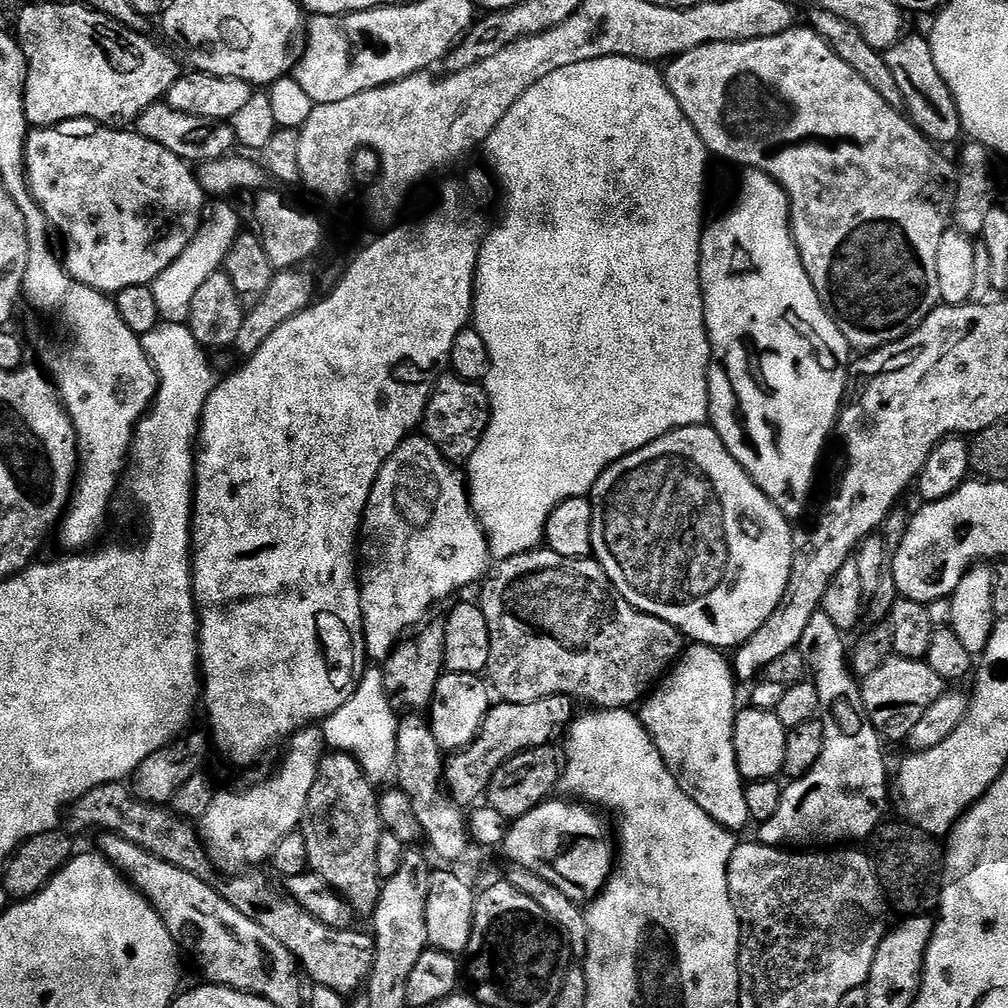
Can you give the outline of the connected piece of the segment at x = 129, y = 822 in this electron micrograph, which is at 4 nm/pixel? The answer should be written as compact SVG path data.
M124 782L103 784L82 794L67 809L66 828L72 834L97 828L97 833L121 836L134 842L134 846L140 846L142 850L195 876L208 878L214 872L212 862L208 859L208 852L200 840L199 831L189 821L183 820L167 807L142 802Z

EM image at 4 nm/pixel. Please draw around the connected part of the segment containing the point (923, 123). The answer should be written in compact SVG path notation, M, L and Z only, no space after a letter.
M905 35L903 38L897 40L894 46L890 46L883 53L886 66L890 66L890 74L894 74L894 82L898 82L898 90L902 90L902 98L904 99L904 108L907 115L910 117L912 123L919 128L921 134L937 146L952 144L956 139L961 139L962 129L960 127L958 106L950 94L950 86L946 86L942 74L938 74L938 66L934 66L934 54L932 53L929 37L927 35L907 36Z

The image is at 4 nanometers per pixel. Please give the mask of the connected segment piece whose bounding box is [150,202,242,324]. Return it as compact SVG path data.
M228 202L217 204L220 205L213 210L212 217L209 220L207 217L199 225L195 235L189 239L186 250L182 250L180 257L170 266L166 266L166 270L162 270L162 274L158 274L158 278L150 285L154 302L158 302L161 321L170 324L183 324L187 321L190 302L194 302L194 293L201 288L202 282L206 282L206 278L223 269L224 259L230 254L230 246L234 246L236 237L242 231L240 216Z

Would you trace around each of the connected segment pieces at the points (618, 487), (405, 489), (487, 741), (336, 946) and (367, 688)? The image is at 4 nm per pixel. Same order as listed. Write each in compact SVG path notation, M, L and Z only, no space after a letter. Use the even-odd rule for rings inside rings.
M707 423L695 424L667 432L662 438L642 446L642 450L634 450L634 454L624 456L610 465L603 476L592 487L590 493L592 501L592 556L602 566L610 582L616 587L616 592L630 602L638 610L651 616L662 618L662 622L670 622L689 641L698 644L708 644L711 648L721 650L735 650L755 634L762 622L774 614L776 607L782 602L786 594L786 586L790 582L790 566L792 565L792 537L794 528L791 528L789 517L780 511L774 502L770 502L764 493L752 481L752 475L736 459L722 442L716 429ZM608 480L620 480L612 488L608 496Z
M412 434L382 467L372 487L358 537L358 577L367 659L387 660L393 648L429 619L435 604L451 598L489 571L488 539L472 512L468 486L459 467L448 463L423 435Z
M547 696L538 702L506 704L496 702L491 705L470 746L451 753L443 761L443 787L452 803L472 806L485 799L490 778L514 754L537 748L555 741L555 736L565 731L574 719L574 701L570 696Z
M260 870L241 872L225 879L223 881L225 884L219 885L218 890L224 895L226 902L230 902L230 906L234 906L234 910L246 914L246 918L250 918L250 922L258 922L258 926L262 926L262 930L266 930L266 934L271 934L275 940L282 942L282 946L286 946L286 950L290 950L292 957L306 973L307 979L308 976L312 979L313 985L330 986L334 990L338 990L345 998L361 991L372 974L372 964L376 960L375 939L367 931L364 933L356 932L357 930L352 928L331 928L318 922L318 918L306 914L302 910L302 906L298 906L298 902L292 900L291 895L284 893L283 896L262 873L263 871Z
M370 666L365 669L364 676L357 683L350 699L324 719L320 729L325 745L331 751L352 754L369 780L379 782L387 775L389 777L395 769L399 721L396 710L385 692L383 671L379 667Z

